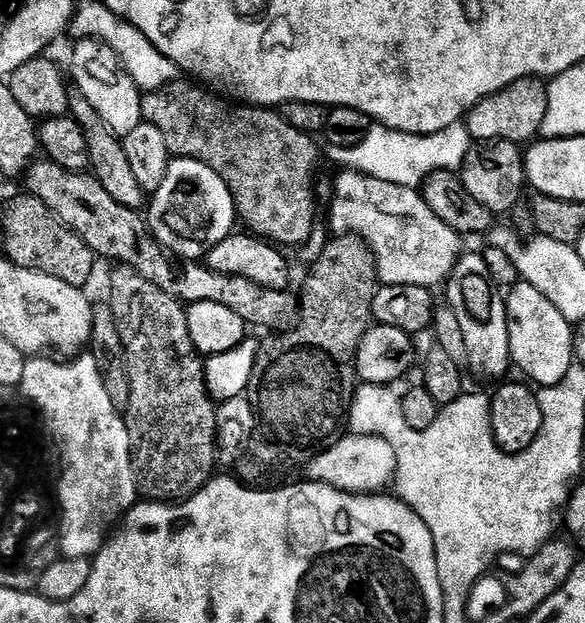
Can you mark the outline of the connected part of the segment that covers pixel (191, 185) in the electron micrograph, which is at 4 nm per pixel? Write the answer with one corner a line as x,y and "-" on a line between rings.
189,157
173,160
169,164
165,178
162,179
162,183
156,191
151,194
150,199
152,199
152,206
148,209
148,217
146,213
146,225
153,238
169,254
177,253
180,257
188,257
184,259
192,263
207,258
208,252
218,243
222,243
222,239
231,235
238,225
236,204
226,183
206,163

